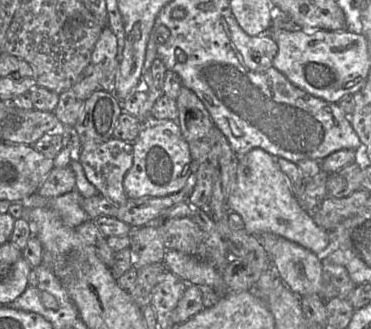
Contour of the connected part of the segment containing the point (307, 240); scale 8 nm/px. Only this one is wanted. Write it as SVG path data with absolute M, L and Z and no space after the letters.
M254 148L240 157L236 182L228 198L228 211L241 216L244 230L251 235L272 233L317 255L329 244L329 233L318 226L312 214L301 207L276 158L261 148Z

